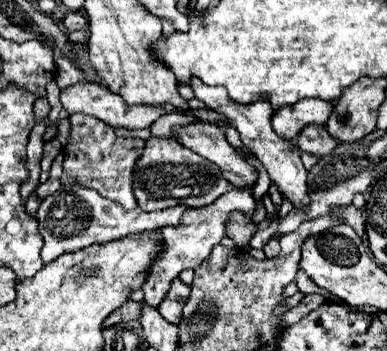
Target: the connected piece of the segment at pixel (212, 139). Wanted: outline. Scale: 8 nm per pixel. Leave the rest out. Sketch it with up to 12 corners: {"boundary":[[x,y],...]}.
{"boundary":[[189,124],[177,142],[215,162],[231,186],[257,182],[215,124]]}

